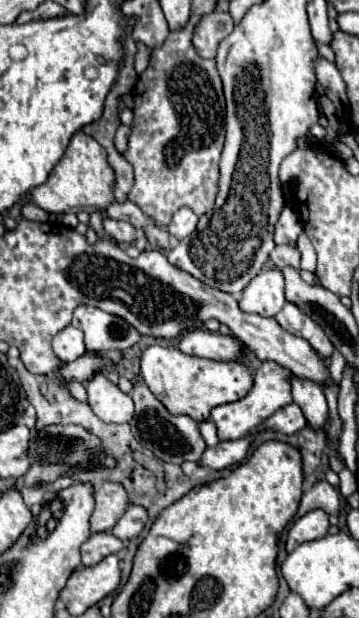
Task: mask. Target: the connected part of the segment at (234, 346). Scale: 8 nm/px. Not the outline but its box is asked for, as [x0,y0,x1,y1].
[177,329,241,361]

